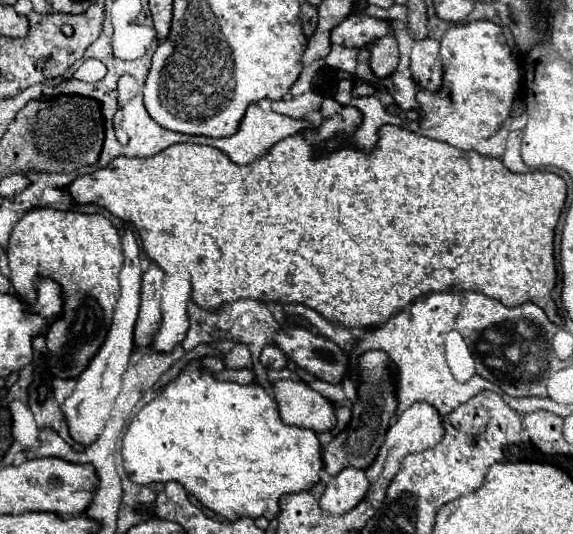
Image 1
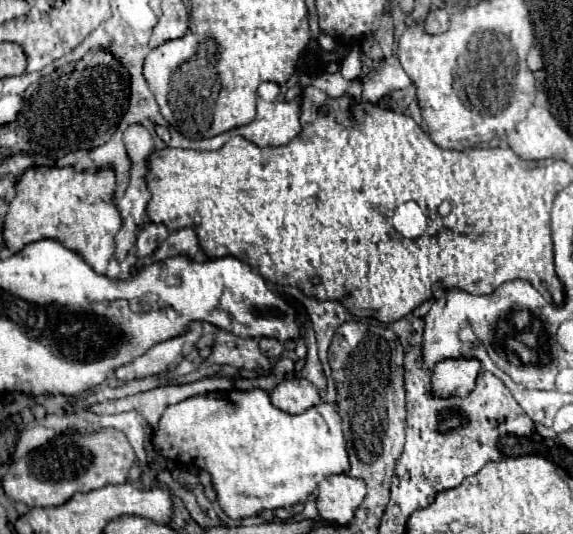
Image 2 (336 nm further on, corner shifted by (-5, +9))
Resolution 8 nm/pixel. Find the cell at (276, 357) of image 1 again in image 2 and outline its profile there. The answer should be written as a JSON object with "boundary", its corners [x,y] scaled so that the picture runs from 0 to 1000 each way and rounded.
{"boundary":[[[455,633],[452,637],[452,652],[466,670],[487,670],[494,659],[494,644],[480,633]]]}

